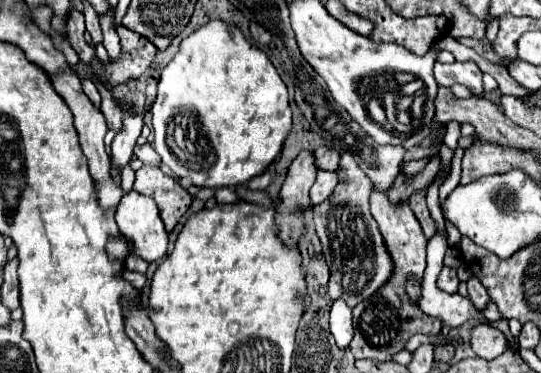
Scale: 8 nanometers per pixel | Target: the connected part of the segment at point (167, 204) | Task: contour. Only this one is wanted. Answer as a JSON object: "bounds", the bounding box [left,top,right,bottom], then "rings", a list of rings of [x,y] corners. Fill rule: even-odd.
{"bounds":[133,167,191,233],"rings":[[[141,167],[139,171],[135,171],[133,189],[155,199],[169,233],[191,205],[191,195],[179,185],[177,179],[165,175],[159,167]]]}

